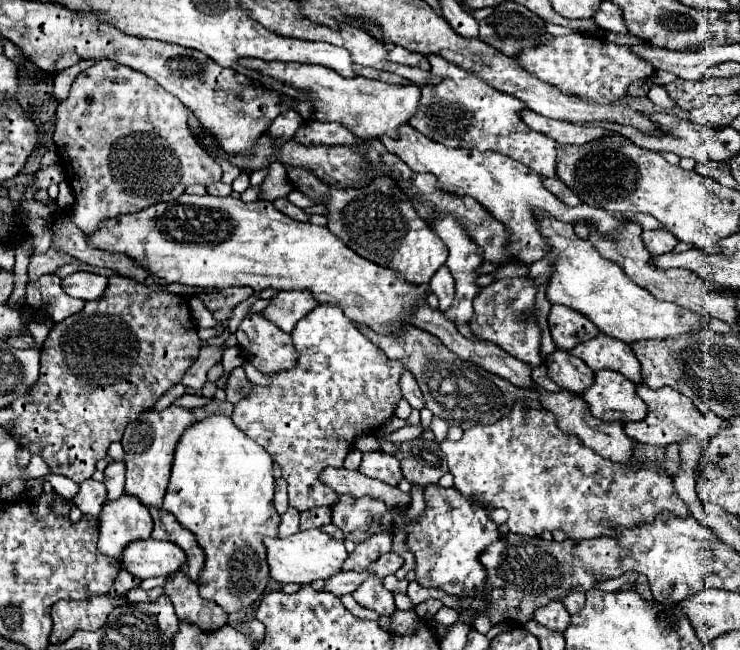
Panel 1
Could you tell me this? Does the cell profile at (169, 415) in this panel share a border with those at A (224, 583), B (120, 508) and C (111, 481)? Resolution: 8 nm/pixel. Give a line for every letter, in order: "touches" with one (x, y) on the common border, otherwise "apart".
A: touches (172, 460)
B: touches (135, 499)
C: touches (125, 476)

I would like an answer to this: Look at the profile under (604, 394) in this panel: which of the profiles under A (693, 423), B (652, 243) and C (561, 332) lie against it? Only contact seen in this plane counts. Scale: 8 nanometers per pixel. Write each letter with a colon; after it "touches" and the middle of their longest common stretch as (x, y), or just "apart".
A: touches (644, 403)
B: apart
C: apart

